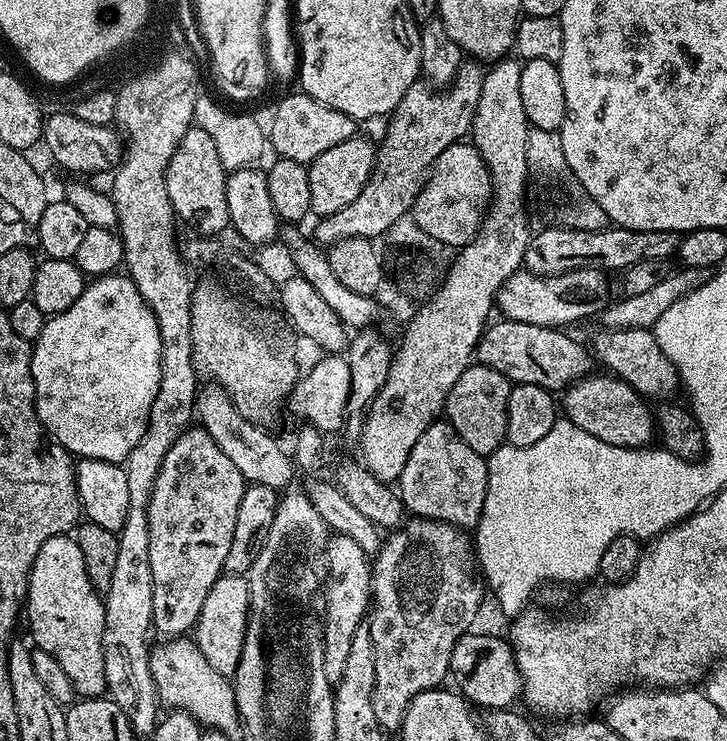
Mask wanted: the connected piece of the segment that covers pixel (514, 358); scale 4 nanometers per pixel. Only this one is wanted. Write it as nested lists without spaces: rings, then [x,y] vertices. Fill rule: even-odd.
[[[502,318],[497,321],[485,327],[476,344],[475,357],[477,363],[497,370],[512,383],[542,386],[548,391],[558,392],[593,371],[594,358],[589,347],[562,333],[565,331],[517,320]]]

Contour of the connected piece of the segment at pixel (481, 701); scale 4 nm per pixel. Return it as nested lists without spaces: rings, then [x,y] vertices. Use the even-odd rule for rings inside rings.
[[[469,630],[454,642],[454,648],[450,654],[451,679],[453,681],[456,679],[455,687],[462,693],[464,699],[477,709],[512,708],[515,700],[519,701],[522,696],[522,681],[516,665],[516,655],[512,653],[512,645],[505,637],[503,640],[500,636],[487,636],[484,632],[476,631]]]

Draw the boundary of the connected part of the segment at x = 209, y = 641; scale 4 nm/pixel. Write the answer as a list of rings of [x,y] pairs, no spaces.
[[[221,574],[214,586],[210,586],[210,594],[206,594],[206,602],[202,602],[202,610],[196,619],[194,639],[198,650],[206,654],[206,662],[214,666],[223,676],[235,677],[236,667],[242,658],[244,646],[244,627],[248,621],[248,582],[240,574]]]

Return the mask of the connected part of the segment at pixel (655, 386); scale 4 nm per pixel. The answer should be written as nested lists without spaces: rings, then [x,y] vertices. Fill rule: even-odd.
[[[608,329],[600,330],[600,333],[590,341],[591,351],[594,353],[595,359],[605,364],[609,373],[615,374],[619,379],[625,380],[638,395],[645,398],[653,398],[652,396],[664,396],[660,398],[668,398],[675,388],[681,387],[680,376],[676,373],[676,367],[670,362],[670,358],[666,358],[666,354],[662,354],[662,350],[656,341],[655,331],[649,329]]]

